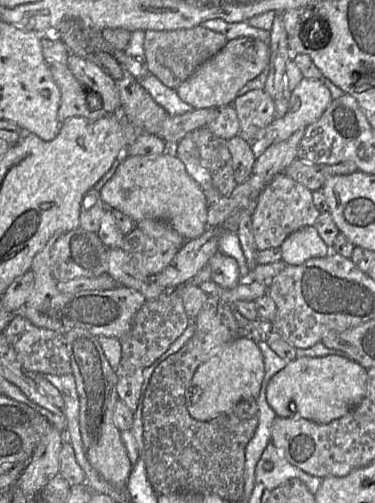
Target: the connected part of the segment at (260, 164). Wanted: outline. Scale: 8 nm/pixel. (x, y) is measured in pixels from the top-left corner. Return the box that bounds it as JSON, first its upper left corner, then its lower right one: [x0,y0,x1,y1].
[252,128,305,184]

